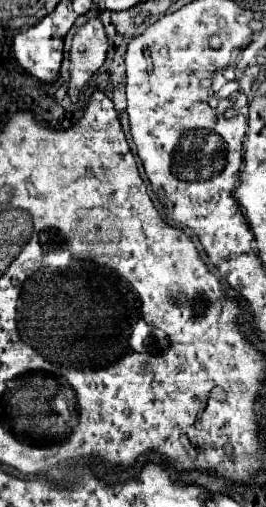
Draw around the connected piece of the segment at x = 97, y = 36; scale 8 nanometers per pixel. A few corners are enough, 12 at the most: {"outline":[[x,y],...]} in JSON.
{"outline":[[89,19],[73,37],[69,97],[107,57],[107,35]]}

